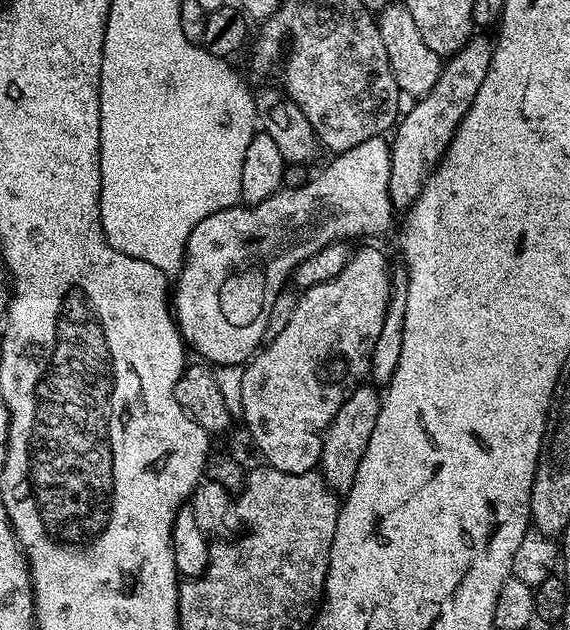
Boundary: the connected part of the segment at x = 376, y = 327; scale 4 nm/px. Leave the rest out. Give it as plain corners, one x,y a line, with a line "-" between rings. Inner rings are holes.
360,248
357,252
355,249
349,255
342,274
299,293
296,309
286,330
271,337
243,365
242,422
248,426
248,432
257,450
264,455
267,467
277,468
286,474
302,474
313,471
319,465
324,433
328,431
334,414
338,414
342,402
346,402
369,375
374,342
378,342
382,322
386,322
392,273
387,258
378,249

